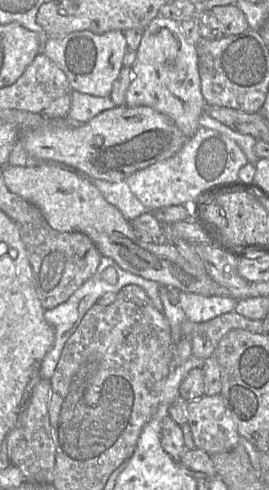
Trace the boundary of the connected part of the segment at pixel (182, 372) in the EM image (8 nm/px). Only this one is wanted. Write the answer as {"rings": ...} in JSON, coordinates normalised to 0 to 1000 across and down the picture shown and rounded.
{"rings":[[[710,724],[680,743],[643,749],[639,757],[613,773],[599,798],[591,800],[580,841],[565,851],[606,855],[606,851],[628,843],[628,831],[658,814],[669,814],[665,790],[684,771],[714,753],[751,751],[755,739],[758,737],[751,733]]]}

